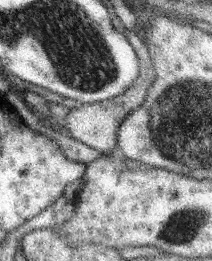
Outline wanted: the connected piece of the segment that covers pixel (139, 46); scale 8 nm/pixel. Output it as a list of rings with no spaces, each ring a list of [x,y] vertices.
[[[128,30],[125,31],[124,35],[127,37],[129,43],[131,43],[131,46],[135,49],[140,62],[140,72],[138,79],[135,82],[135,86],[127,89],[124,93],[121,93],[121,96],[115,99],[109,99],[107,101],[93,104],[82,104],[76,108],[71,108],[64,118],[65,125],[67,125],[67,132],[71,137],[73,137],[73,139],[85,143],[85,145],[96,149],[103,155],[117,152],[117,130],[119,130],[121,120],[125,119],[131,110],[143,104],[148,88],[150,87],[151,82],[155,80],[155,71],[152,69],[150,54],[143,36],[139,34],[139,31]]]

